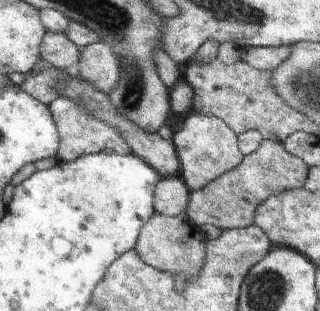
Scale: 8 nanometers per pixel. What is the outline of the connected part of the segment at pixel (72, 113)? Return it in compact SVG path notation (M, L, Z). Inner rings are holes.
M57 97L48 106L59 134L58 152L55 155L58 161L69 163L82 155L97 152L115 152L119 155L133 153L125 140L107 122L99 121L87 109L76 106L70 99Z

